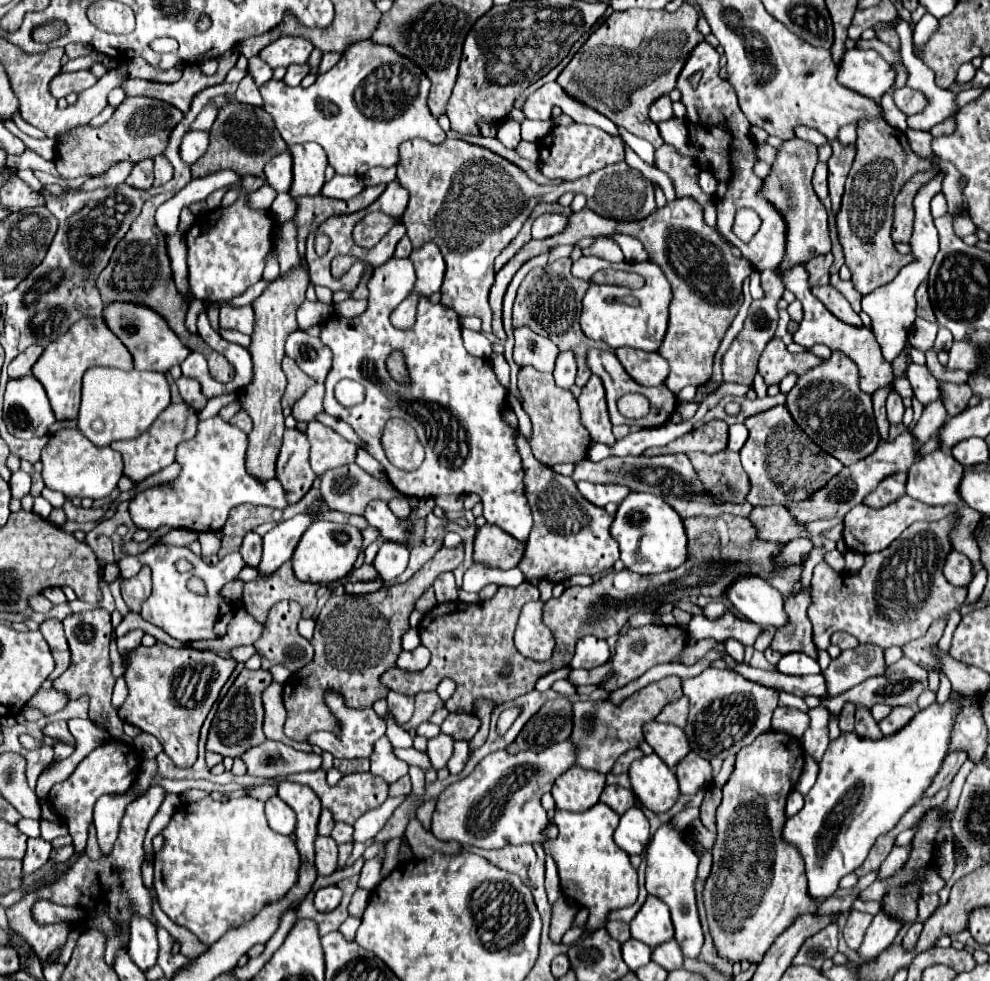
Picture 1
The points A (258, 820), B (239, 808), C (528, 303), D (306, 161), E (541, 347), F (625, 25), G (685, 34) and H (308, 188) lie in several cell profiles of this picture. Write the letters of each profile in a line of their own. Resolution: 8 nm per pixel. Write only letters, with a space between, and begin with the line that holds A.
A B
C
D H
E
F G

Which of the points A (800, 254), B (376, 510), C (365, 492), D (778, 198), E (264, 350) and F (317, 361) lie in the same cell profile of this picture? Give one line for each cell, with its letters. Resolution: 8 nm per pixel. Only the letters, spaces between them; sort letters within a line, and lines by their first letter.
A D
B
C
E
F

